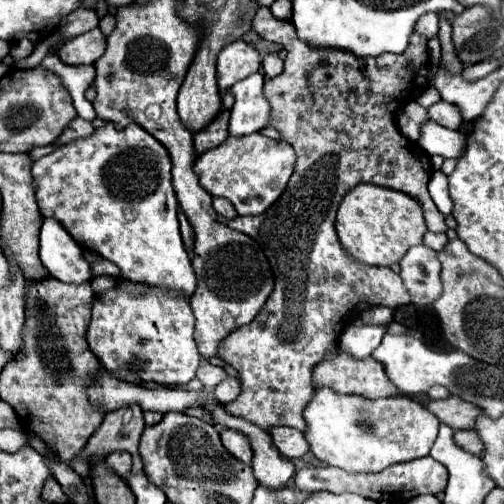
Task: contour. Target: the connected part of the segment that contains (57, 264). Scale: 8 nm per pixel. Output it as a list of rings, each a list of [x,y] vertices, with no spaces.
[[[44,221],[42,223],[42,229],[40,229],[40,259],[42,259],[42,265],[48,269],[48,273],[52,273],[52,277],[60,279],[62,283],[84,283],[88,279],[92,279],[90,263],[84,259],[80,245],[56,221]]]

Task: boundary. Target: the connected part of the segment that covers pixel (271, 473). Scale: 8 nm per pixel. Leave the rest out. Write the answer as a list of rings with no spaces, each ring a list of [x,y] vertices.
[[[222,405],[212,407],[212,413],[214,413],[214,419],[218,425],[242,431],[244,435],[248,435],[252,439],[252,447],[256,451],[256,455],[252,459],[252,469],[254,469],[254,477],[258,479],[258,483],[270,491],[284,489],[288,485],[290,477],[294,475],[294,463],[278,453],[278,449],[272,443],[270,433],[260,431],[256,425],[252,425],[244,419],[234,419],[232,415],[228,415],[224,411]]]

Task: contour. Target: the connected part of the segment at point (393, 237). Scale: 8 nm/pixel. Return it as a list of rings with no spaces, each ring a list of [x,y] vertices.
[[[360,183],[344,195],[338,207],[338,215],[336,215],[338,241],[342,249],[362,265],[390,267],[392,263],[400,263],[408,247],[422,243],[424,233],[426,233],[426,223],[422,219],[420,205],[412,197],[400,191],[384,189],[370,183]]]

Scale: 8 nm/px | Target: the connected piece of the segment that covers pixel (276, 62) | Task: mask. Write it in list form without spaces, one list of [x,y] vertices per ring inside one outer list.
[[[266,55],[262,59],[262,67],[268,77],[278,77],[284,71],[284,61],[278,55]]]

